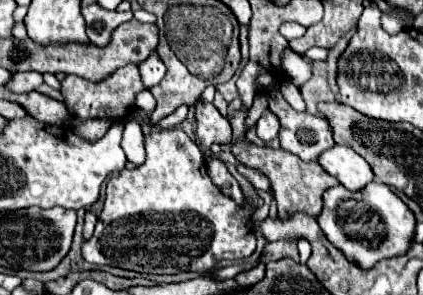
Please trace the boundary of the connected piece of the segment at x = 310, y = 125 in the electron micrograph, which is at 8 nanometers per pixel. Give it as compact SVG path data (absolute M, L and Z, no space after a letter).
M265 72L259 76L259 86L261 90L269 96L269 110L273 114L277 114L279 122L281 122L281 130L279 130L279 140L281 140L281 148L291 152L291 154L297 154L301 160L305 162L313 162L319 158L319 154L323 154L325 150L337 146L333 142L333 128L329 126L329 120L323 118L323 116L313 116L313 114L305 114L305 112L295 112L287 102L285 98L281 96L279 88L277 88L277 80L273 74Z

